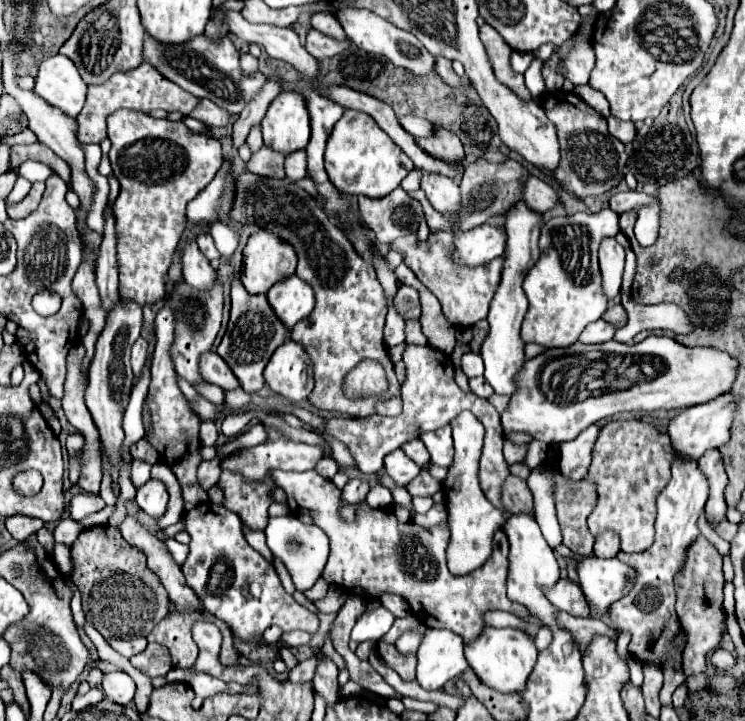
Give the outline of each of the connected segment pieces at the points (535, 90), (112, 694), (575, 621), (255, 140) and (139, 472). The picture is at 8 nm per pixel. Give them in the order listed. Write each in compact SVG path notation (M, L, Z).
M534 58L530 68L524 72L524 78L526 78L526 86L534 98L546 94L546 86L544 86L544 78L542 78L542 60Z
M110 672L110 674L104 674L104 680L102 680L102 690L104 694L114 700L116 704L128 704L132 702L134 698L134 692L136 692L136 684L134 680L126 674L126 672Z
M558 612L556 622L558 622L558 626L562 626L564 630L568 630L572 634L572 638L576 640L582 654L586 654L594 636L608 636L610 640L618 638L616 630L612 630L608 624L604 624L602 620L596 620L596 618L574 618L568 612Z
M254 126L254 130L252 130L252 132L248 134L248 138L246 138L246 144L250 146L252 154L262 148L262 132L260 132L260 126Z
M134 460L132 462L132 484L138 488L138 486L142 486L148 478L150 478L150 464L148 462L144 462L144 460Z

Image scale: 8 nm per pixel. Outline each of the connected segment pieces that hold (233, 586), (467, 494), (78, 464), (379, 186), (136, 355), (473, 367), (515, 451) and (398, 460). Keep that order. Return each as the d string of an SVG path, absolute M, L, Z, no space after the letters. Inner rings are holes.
M202 502L196 508L184 512L182 522L186 524L186 532L192 538L188 544L188 558L182 564L186 582L196 592L202 608L226 622L236 638L240 638L242 642L260 644L262 634L268 626L278 626L282 628L282 632L304 630L314 634L318 630L318 616L298 604L294 596L286 594L274 566L268 564L262 554L258 554L256 550L248 550L242 522L236 514L230 514L228 510L224 510L224 506L218 506L214 502ZM220 558L224 558L234 576L224 576L220 580L214 578L212 582L210 572Z
M462 412L458 418L450 422L454 442L454 461L448 468L448 476L444 482L446 508L448 508L448 528L450 528L450 546L448 546L448 570L452 574L468 574L476 570L492 556L494 532L504 528L506 516L500 508L496 508L480 490L478 484L478 469L484 426L472 412Z
M72 434L66 440L66 448L70 454L70 482L78 484L80 468L82 468L82 448L84 448L84 436L82 434Z
M344 110L344 116L336 122L326 142L324 162L330 182L340 192L350 196L364 194L370 198L382 198L396 190L402 178L414 168L412 160L400 150L400 146L396 146L368 114L358 110Z
M138 338L138 342L134 344L134 350L132 350L132 372L134 372L134 384L140 382L142 378L142 368L144 368L144 362L148 358L148 342L144 338Z
M468 352L462 356L462 370L468 378L476 378L476 376L482 376L484 374L484 364L482 364L482 358L474 352Z
M504 442L504 460L508 464L516 464L516 462L522 462L522 450L526 450L526 444L524 446L516 446L512 442Z
M394 450L386 456L384 472L394 480L396 486L404 488L422 472L422 466L416 466L416 462L410 460L402 450Z

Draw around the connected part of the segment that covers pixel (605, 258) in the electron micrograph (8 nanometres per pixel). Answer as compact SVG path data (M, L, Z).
M614 238L602 242L600 270L602 270L604 296L608 298L608 302L614 302L614 298L620 294L622 270L624 270L624 248Z

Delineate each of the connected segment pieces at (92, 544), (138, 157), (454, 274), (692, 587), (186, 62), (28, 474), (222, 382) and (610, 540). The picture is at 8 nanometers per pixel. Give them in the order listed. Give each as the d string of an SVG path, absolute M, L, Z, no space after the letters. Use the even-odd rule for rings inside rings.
M104 524L104 526L92 526L86 528L76 542L72 544L72 560L74 560L74 570L72 570L72 584L80 590L82 594L82 608L86 614L86 620L106 638L122 638L132 640L136 636L148 636L154 626L170 612L170 600L168 594L160 582L160 578L148 568L146 564L146 554L132 544L128 544L122 534Z
M132 110L110 114L108 138L112 142L110 164L120 182L120 196L114 202L120 298L152 306L166 296L164 276L186 222L186 204L222 166L222 146L206 134L194 134L182 120L158 120Z
M436 232L424 244L420 244L416 236L406 236L406 238L398 238L398 242L392 242L390 248L398 248L404 254L404 264L410 266L416 278L440 300L442 312L448 318L448 322L460 326L472 326L488 316L490 302L500 284L504 256L488 262L486 266L478 266L476 270L466 270L460 266L452 266L450 242L452 242L450 232Z
M698 536L698 542L690 546L686 570L682 570L682 574L678 574L676 578L676 590L678 590L676 612L680 618L682 630L686 632L686 648L682 654L686 678L696 674L706 674L710 654L720 648L720 642L724 636L724 622L726 622L726 614L722 610L722 596L724 596L722 588L724 588L722 556L704 536Z
M202 36L194 38L194 42L188 42L186 46L158 46L146 38L144 58L186 92L194 94L196 98L208 98L230 114L240 114L266 82L266 76L262 72L248 76L240 70L240 52L234 48L230 38L224 38L220 44L212 44L206 36Z
M26 470L26 472L18 474L18 478L14 478L14 488L22 496L34 496L42 488L42 476L34 470Z
M216 352L202 354L200 370L202 370L202 376L208 378L210 384L220 386L222 390L236 390L236 388L240 388L238 378L234 378L234 372L228 368L228 364Z
M600 534L594 544L594 556L598 558L614 558L620 552L620 542L616 534Z

